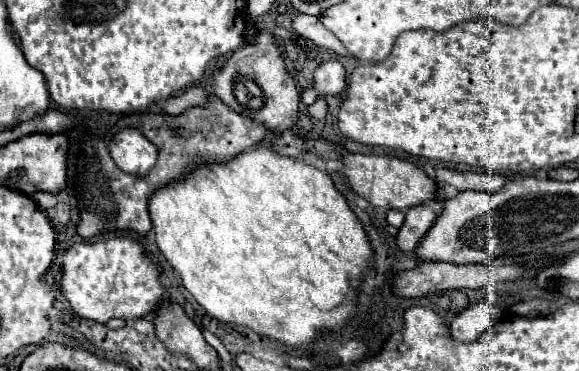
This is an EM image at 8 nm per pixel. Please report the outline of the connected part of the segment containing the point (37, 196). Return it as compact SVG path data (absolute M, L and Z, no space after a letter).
M34 192L34 194L32 194L32 200L34 200L42 210L48 210L48 208L56 206L56 196L54 196L54 194L48 194L48 192Z

